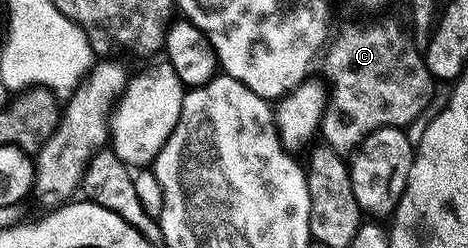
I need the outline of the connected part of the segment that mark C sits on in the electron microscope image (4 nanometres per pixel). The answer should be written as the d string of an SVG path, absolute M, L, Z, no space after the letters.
M375 22L372 26L355 26L352 30L345 30L334 38L335 35L330 39L322 55L329 93L327 107L323 109L321 138L326 146L347 156L370 134L377 132L377 128L390 126L406 128L429 104L437 82L429 72L426 57L415 47L408 31L403 31L395 22Z

